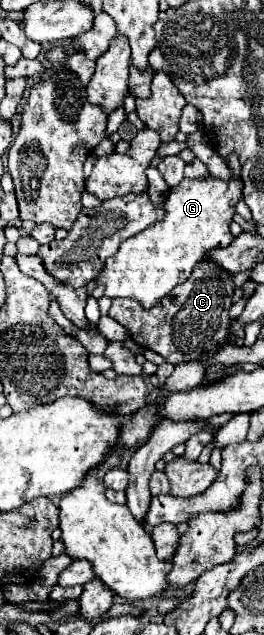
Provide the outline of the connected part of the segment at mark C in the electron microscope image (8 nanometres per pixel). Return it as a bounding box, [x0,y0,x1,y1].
[110,260,232,364]

